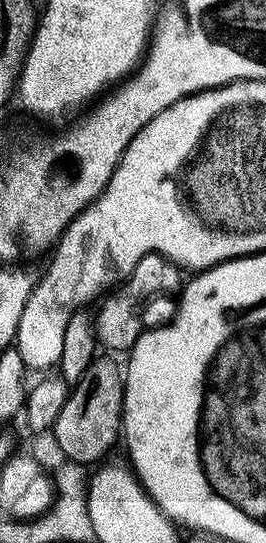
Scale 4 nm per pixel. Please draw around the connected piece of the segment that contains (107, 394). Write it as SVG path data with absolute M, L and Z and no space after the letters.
M100 359L94 362L81 377L76 389L69 392L67 399L62 404L60 413L51 427L51 436L54 435L53 442L62 456L67 460L77 464L88 465L94 461L99 462L108 449L113 445L117 435L119 438L122 422L123 397L125 395L125 386L120 380L120 373L110 359Z

